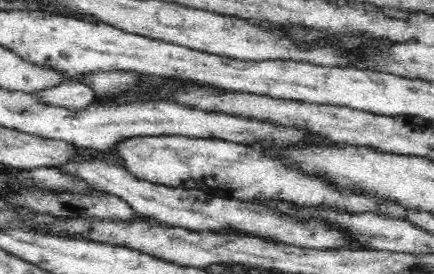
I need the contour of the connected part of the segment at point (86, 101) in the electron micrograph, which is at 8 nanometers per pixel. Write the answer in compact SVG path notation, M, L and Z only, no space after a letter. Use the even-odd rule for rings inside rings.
M79 82L65 83L35 93L40 103L62 107L70 111L83 111L95 103L96 93Z

